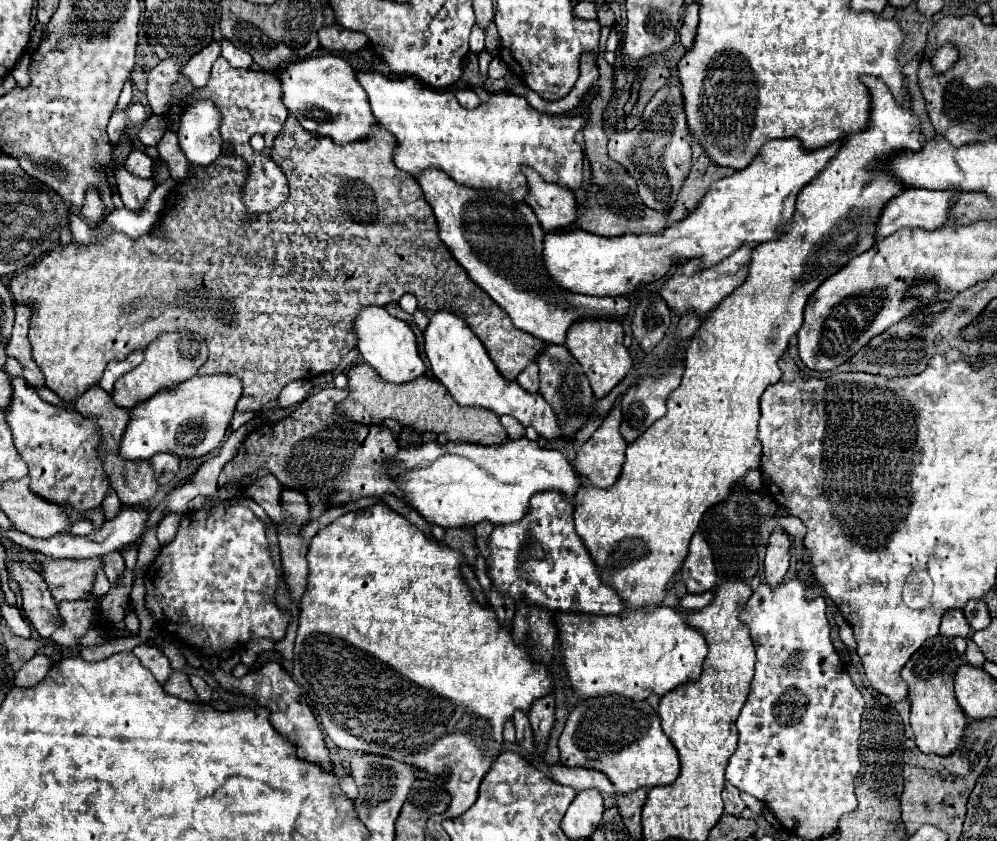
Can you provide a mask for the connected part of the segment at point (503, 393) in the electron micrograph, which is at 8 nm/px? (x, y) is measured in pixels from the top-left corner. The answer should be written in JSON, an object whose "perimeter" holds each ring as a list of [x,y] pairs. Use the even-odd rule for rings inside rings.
{"perimeter":[[[437,312],[429,318],[427,328],[423,330],[423,350],[429,358],[435,378],[451,392],[457,404],[477,406],[493,410],[499,416],[513,416],[523,426],[533,426],[547,440],[559,438],[559,424],[553,408],[545,402],[541,394],[525,392],[515,380],[505,380],[489,358],[483,342],[473,334],[473,330],[453,312]]]}

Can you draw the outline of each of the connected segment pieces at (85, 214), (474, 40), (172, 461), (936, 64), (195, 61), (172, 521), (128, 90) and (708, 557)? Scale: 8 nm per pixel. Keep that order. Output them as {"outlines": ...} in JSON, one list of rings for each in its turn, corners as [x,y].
{"outlines":[[[[89,188],[85,192],[85,202],[81,208],[81,218],[89,220],[89,222],[99,222],[103,218],[103,200],[97,194],[95,188]]],[[[475,24],[473,30],[471,30],[471,52],[479,54],[483,48],[485,48],[485,44],[483,44],[483,30],[477,28],[477,24]]],[[[157,454],[151,458],[151,464],[159,484],[171,482],[179,470],[179,458],[175,454]]],[[[943,44],[941,48],[933,50],[933,54],[929,56],[929,62],[937,74],[943,74],[955,66],[955,62],[959,60],[957,56],[959,56],[959,50],[953,44]]],[[[213,42],[209,46],[205,46],[197,56],[193,56],[185,64],[185,68],[181,72],[183,72],[183,76],[189,80],[189,84],[193,88],[203,88],[207,84],[211,66],[219,58],[219,52],[221,52],[221,42]]],[[[169,514],[161,520],[159,530],[157,530],[157,538],[161,544],[169,544],[169,540],[173,540],[173,534],[177,532],[179,526],[179,516],[177,514]]],[[[127,80],[122,88],[121,94],[119,96],[116,109],[125,109],[131,102],[133,96],[132,84],[130,80]]],[[[699,532],[693,536],[689,544],[689,554],[679,574],[687,586],[687,592],[691,594],[709,592],[717,586],[717,571],[713,553]]]]}

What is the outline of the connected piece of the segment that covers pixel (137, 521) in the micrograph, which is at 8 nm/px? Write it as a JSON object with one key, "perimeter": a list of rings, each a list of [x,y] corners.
{"perimeter":[[[137,506],[137,508],[125,508],[115,520],[111,522],[105,522],[97,532],[91,532],[87,536],[65,536],[63,534],[57,534],[53,538],[47,538],[47,540],[41,540],[41,538],[31,538],[27,534],[21,534],[21,532],[7,532],[3,530],[3,534],[13,540],[17,546],[25,548],[25,550],[31,550],[31,552],[41,552],[49,558],[93,558],[93,556],[103,556],[107,552],[113,552],[113,550],[119,550],[123,548],[125,544],[133,544],[137,542],[141,536],[143,536],[143,528],[147,524],[147,518],[149,518],[149,508],[147,506]]]}

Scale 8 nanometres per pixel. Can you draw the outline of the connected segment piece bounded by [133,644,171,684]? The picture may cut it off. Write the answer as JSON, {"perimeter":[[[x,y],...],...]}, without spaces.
{"perimeter":[[[135,646],[133,654],[137,654],[137,658],[141,660],[141,664],[145,664],[145,668],[149,668],[153,672],[153,676],[165,684],[169,680],[169,674],[171,674],[171,666],[169,666],[169,660],[167,656],[159,650],[159,648],[153,648],[153,646]]]}

